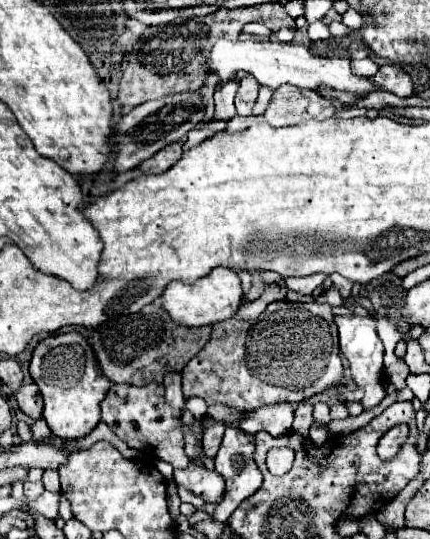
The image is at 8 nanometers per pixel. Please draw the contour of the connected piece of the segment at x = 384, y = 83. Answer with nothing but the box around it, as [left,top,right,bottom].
[372,63,414,99]

